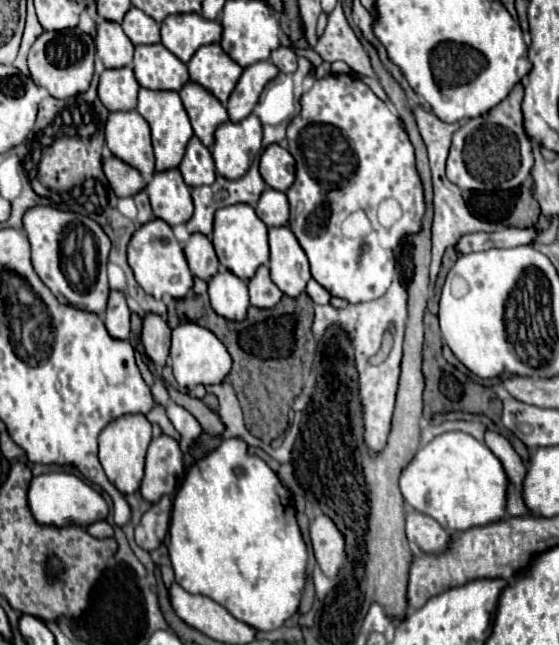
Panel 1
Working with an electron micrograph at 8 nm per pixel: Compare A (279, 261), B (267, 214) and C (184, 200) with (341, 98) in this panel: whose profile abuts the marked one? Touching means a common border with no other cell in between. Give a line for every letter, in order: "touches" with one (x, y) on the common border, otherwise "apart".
A: touches (301, 249)
B: touches (288, 208)
C: apart

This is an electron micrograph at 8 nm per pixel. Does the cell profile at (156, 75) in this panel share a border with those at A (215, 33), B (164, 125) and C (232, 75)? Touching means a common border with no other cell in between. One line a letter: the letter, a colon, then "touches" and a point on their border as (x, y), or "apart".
A: touches (173, 53)
B: touches (158, 89)
C: touches (187, 71)

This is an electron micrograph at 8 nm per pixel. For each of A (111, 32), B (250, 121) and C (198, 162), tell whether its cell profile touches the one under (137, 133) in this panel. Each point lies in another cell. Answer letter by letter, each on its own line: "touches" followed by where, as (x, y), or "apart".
A: apart
B: apart
C: apart

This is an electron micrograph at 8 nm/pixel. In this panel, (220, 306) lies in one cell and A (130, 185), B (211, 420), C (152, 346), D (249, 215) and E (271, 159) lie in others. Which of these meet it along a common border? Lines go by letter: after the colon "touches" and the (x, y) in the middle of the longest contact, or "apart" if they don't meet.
A: apart
B: apart
C: apart
D: touches (233, 273)
E: apart

